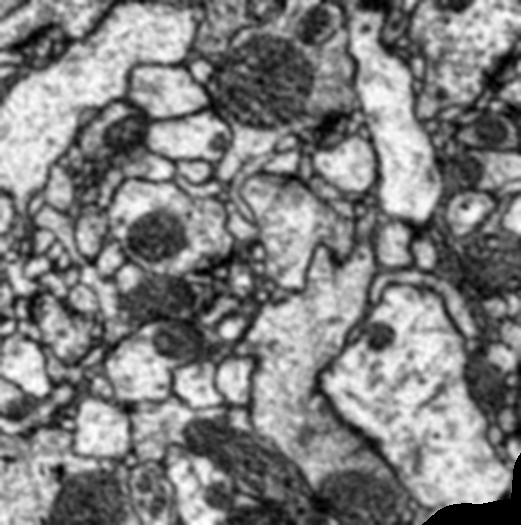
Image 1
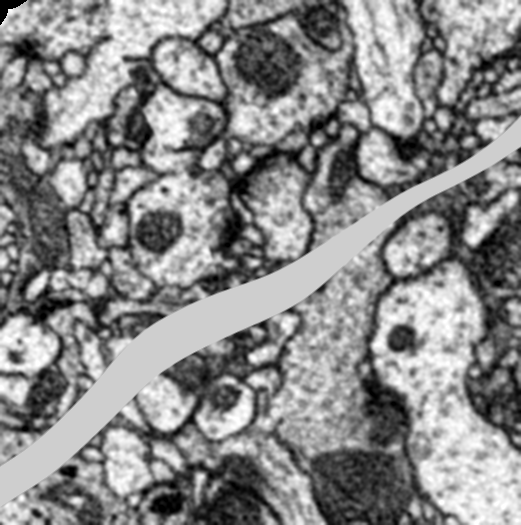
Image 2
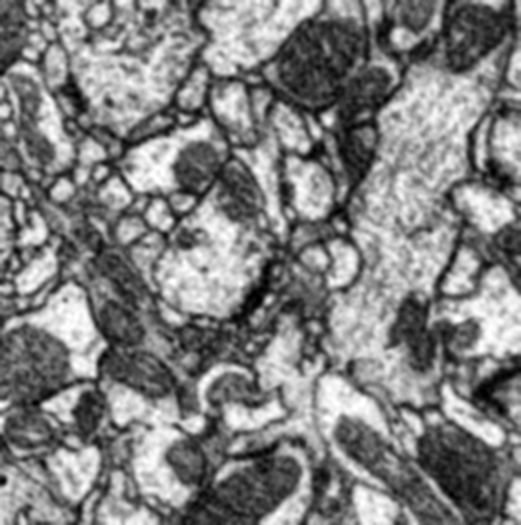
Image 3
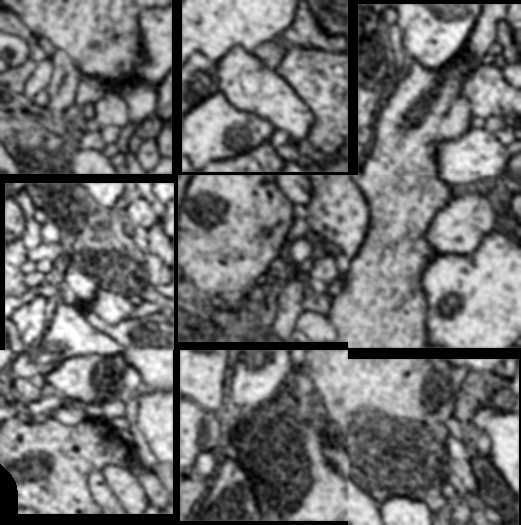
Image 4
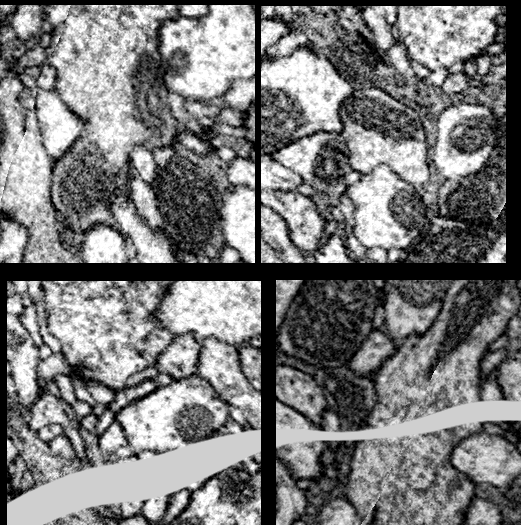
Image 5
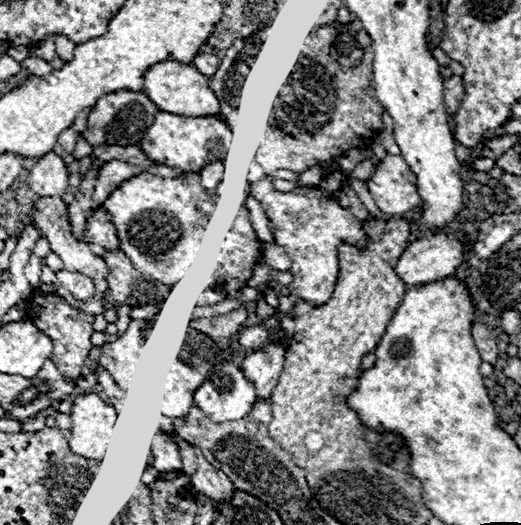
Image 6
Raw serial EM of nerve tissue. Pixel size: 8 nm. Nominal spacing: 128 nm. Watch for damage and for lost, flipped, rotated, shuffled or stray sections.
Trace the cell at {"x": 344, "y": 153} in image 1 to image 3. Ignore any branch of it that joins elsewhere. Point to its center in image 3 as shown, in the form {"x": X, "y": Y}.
{"x": 488, "y": 210}

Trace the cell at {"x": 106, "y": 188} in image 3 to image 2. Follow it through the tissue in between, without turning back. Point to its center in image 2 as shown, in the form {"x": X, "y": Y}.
{"x": 121, "y": 159}

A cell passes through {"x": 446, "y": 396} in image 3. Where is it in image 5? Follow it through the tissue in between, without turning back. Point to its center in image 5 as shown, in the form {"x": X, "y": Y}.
{"x": 191, "y": 142}

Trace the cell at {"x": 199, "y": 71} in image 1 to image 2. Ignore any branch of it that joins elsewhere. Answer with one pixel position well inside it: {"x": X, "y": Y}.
{"x": 212, "y": 41}

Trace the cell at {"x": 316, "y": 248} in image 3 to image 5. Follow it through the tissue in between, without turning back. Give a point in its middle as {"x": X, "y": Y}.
{"x": 28, "y": 21}

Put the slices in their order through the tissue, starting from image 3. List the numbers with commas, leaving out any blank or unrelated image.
3, 5, 4, 2, 6, 1

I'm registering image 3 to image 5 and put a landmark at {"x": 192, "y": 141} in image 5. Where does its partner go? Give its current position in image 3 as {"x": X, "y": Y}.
{"x": 468, "y": 416}

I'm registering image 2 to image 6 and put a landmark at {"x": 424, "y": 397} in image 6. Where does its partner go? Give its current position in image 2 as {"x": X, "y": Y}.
{"x": 413, "y": 389}

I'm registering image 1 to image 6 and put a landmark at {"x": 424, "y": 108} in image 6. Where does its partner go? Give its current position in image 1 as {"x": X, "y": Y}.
{"x": 396, "y": 90}

